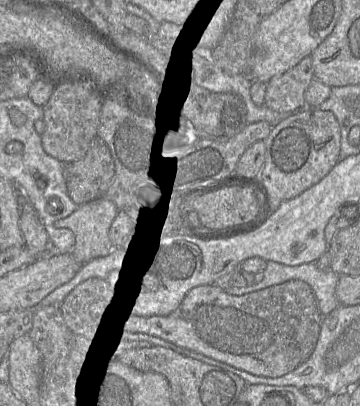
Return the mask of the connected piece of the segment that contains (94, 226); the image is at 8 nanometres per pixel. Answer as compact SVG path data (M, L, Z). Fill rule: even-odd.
M101 195L77 205L70 215L55 222L57 228L68 228L74 233L71 254L79 264L110 252L108 232L117 212L115 204Z

